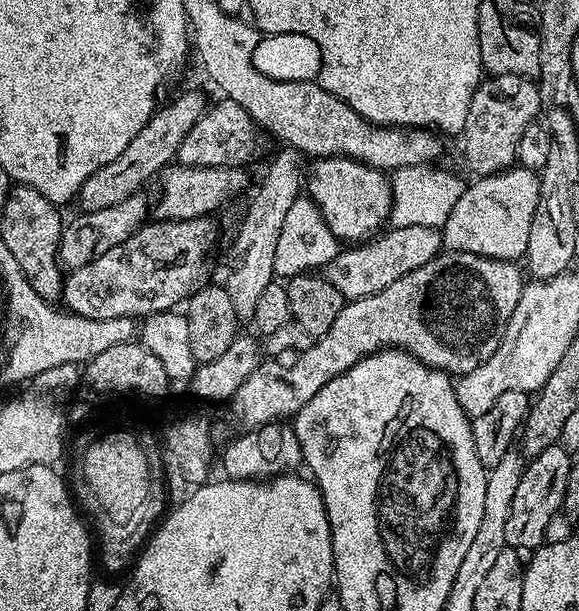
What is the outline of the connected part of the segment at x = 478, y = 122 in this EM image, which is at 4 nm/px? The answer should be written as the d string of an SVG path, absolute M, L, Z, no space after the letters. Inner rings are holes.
M493 74L485 77L480 87L475 90L470 100L470 108L466 108L466 124L462 131L464 137L464 162L473 170L473 175L487 176L501 173L516 162L516 149L528 126L540 114L542 95L535 81L513 74Z

